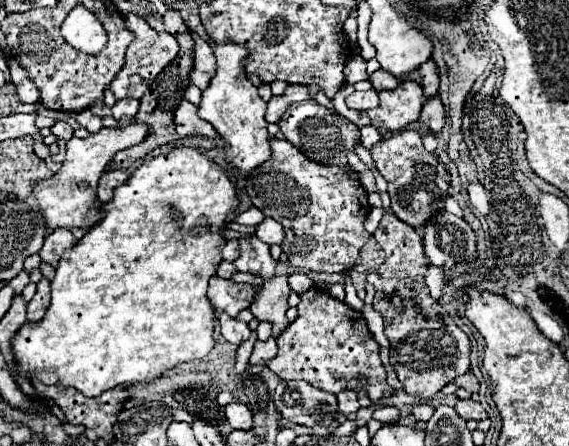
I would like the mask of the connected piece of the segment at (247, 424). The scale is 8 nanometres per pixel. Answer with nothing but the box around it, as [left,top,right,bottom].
[225,402,253,430]

